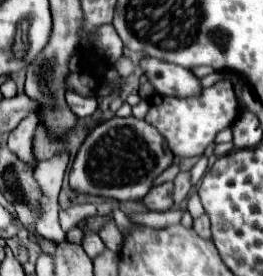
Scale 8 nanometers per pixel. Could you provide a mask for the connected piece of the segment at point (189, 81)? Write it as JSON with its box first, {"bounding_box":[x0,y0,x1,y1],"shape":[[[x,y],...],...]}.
{"bounding_box":[139,57,201,97],"shape":[[[143,57],[139,61],[139,67],[143,69],[157,93],[173,97],[191,97],[201,91],[199,79],[189,69],[183,69],[179,65]]]}

